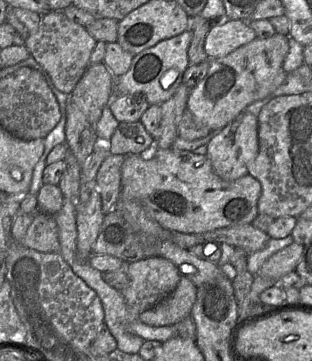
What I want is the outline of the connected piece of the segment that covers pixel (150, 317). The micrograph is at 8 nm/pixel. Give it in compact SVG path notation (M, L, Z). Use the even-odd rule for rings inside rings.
M182 276L174 291L152 308L140 313L139 319L144 324L155 327L177 324L191 315L196 294L197 286Z

